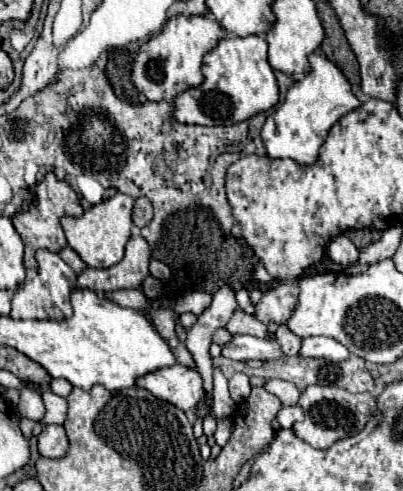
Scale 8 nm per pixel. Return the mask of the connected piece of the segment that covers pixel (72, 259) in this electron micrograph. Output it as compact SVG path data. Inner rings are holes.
M64 248L64 250L60 250L60 258L76 272L76 274L80 274L84 268L88 268L84 262L82 262L82 258L72 250L72 248Z

